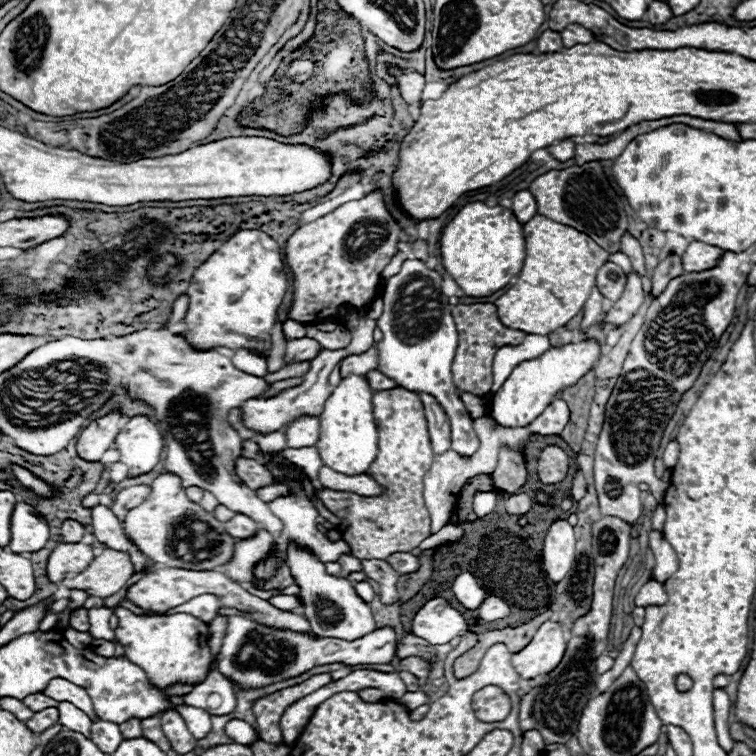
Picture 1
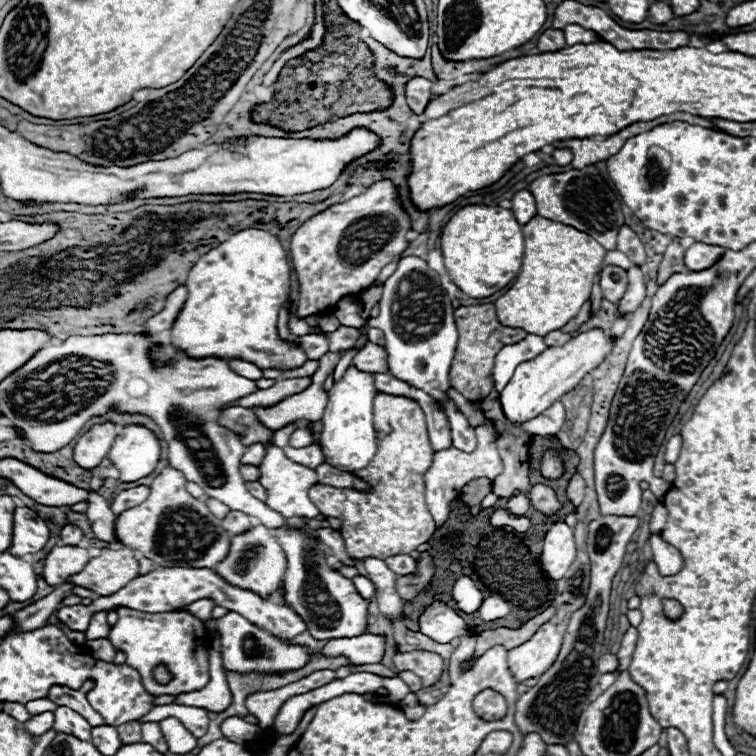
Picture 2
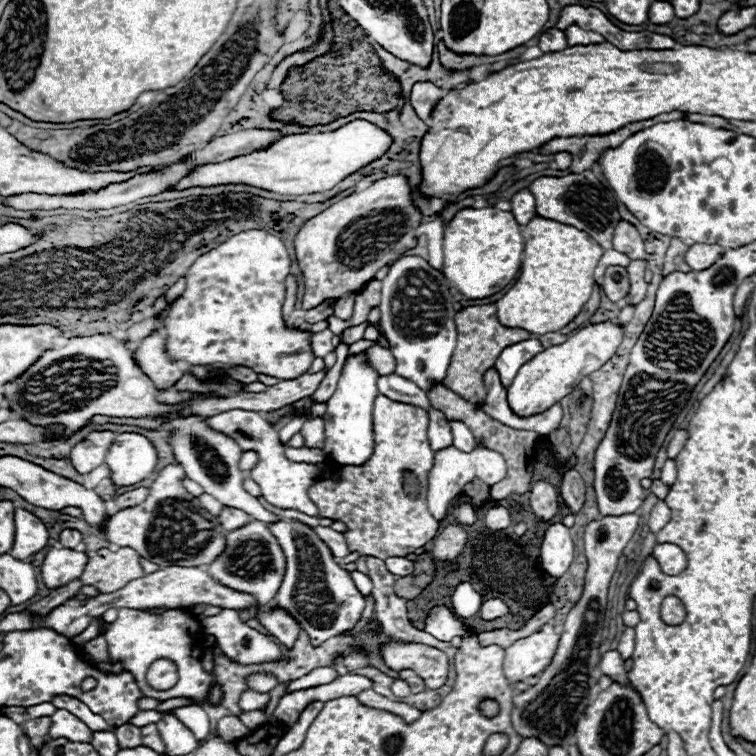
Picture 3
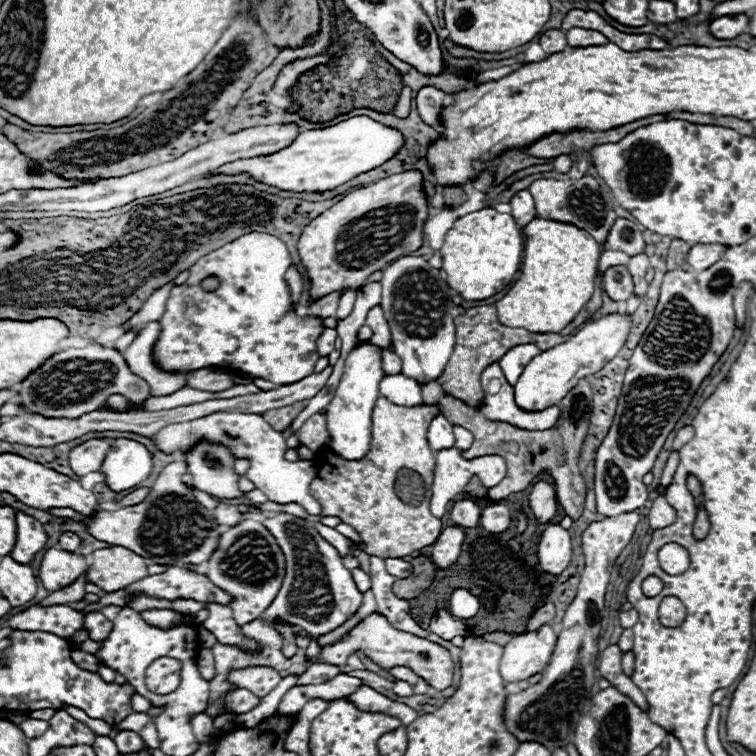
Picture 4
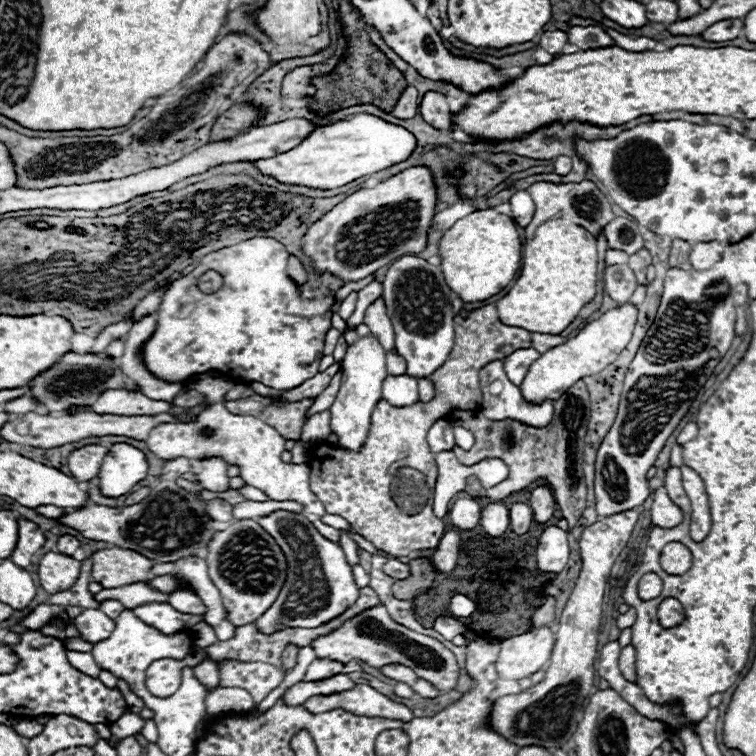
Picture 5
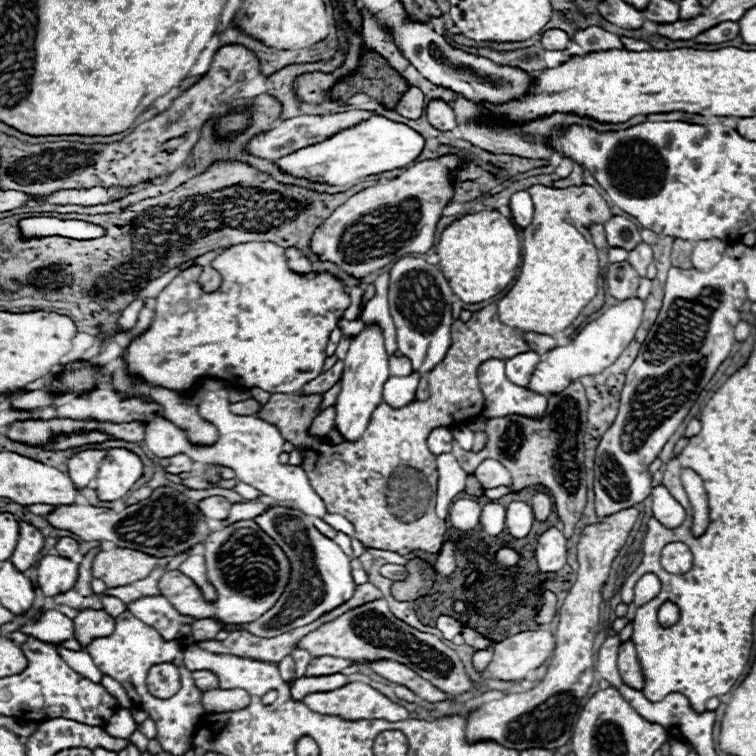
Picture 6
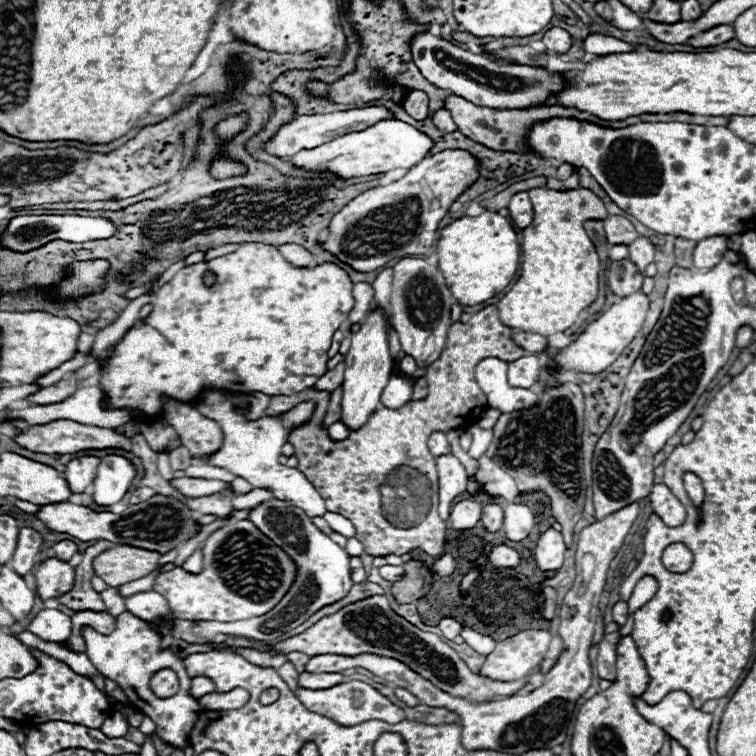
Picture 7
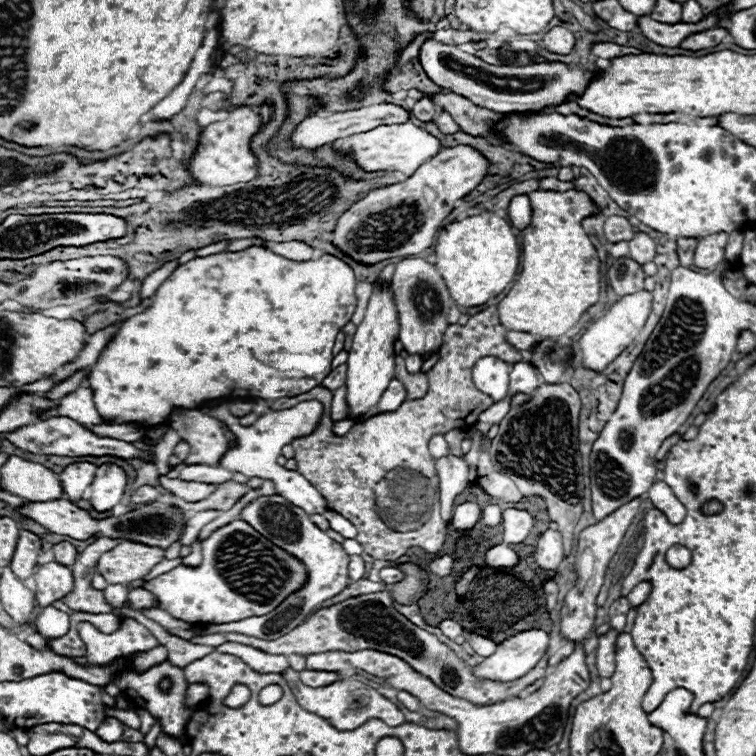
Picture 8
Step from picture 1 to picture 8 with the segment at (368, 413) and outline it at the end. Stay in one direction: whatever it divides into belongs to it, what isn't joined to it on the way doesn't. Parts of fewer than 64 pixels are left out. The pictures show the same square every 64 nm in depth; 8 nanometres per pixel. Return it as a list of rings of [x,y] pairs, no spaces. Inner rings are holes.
[[[374,284],[374,294],[370,296],[366,316],[358,324],[346,360],[348,372],[344,386],[346,386],[346,404],[350,418],[364,416],[368,410],[372,410],[378,404],[388,382],[394,378],[394,340],[398,338],[396,334],[398,334],[398,316],[396,316],[396,306],[392,302],[392,292],[382,290],[378,284]]]

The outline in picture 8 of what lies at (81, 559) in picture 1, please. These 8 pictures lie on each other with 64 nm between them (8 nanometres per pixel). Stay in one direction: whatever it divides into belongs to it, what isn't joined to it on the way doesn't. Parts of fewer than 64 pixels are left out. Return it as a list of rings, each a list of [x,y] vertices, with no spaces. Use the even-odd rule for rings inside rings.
[[[48,562],[36,570],[36,602],[40,608],[50,606],[54,600],[64,598],[74,584],[72,570],[58,562]]]

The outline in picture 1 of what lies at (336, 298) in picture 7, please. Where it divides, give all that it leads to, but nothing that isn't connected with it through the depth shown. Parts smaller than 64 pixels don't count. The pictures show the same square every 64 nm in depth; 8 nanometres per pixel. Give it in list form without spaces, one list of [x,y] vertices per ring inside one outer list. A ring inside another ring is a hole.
[[[242,230],[234,234],[222,248],[218,248],[192,276],[192,282],[188,286],[188,314],[186,324],[190,328],[190,334],[186,334],[188,342],[198,348],[210,348],[210,346],[226,346],[232,350],[240,348],[256,348],[256,350],[268,350],[270,348],[270,336],[266,334],[276,318],[276,310],[286,294],[288,276],[284,270],[280,246],[274,238],[260,230]]]

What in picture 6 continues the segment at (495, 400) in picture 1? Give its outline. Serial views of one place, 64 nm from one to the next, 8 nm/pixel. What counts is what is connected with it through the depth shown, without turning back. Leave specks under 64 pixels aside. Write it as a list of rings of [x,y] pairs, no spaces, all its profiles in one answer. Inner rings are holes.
[[[628,298],[628,300],[608,308],[598,320],[584,326],[582,332],[570,344],[558,346],[558,348],[552,348],[550,352],[546,352],[546,360],[538,362],[526,388],[530,392],[550,396],[550,394],[562,392],[564,388],[570,386],[570,382],[574,382],[580,376],[600,374],[602,370],[606,370],[610,364],[614,364],[614,360],[622,354],[622,350],[634,338],[640,322],[642,322],[642,310],[644,310],[642,300],[638,300],[638,298]]]

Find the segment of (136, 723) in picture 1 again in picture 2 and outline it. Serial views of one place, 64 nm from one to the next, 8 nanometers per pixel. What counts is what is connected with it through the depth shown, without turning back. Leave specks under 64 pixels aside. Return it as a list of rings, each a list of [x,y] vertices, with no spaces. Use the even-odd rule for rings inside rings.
[[[134,720],[134,722],[126,722],[118,728],[120,732],[120,738],[122,738],[122,744],[132,744],[132,742],[140,742],[140,722]]]

